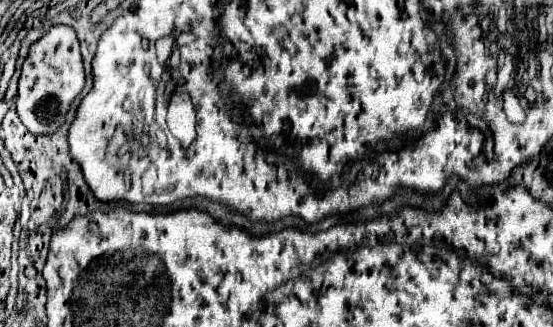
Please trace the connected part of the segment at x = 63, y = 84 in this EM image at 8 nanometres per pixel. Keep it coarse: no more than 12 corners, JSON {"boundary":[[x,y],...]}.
{"boundary":[[74,28],[36,40],[18,82],[18,116],[52,134],[84,88]]}

